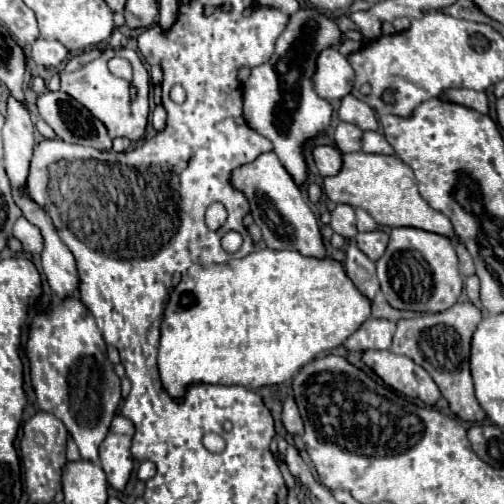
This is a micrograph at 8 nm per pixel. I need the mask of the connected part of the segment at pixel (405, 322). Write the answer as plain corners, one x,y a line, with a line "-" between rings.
465,301
465,303
455,303
451,309
443,313
429,313
413,319
401,319
397,323
397,331
393,335
393,345
391,345
391,351
399,355
407,355
417,365
423,367
437,383
441,395
449,401
449,409
459,419
469,423
481,423
487,417
487,413
479,407
475,399
471,371
469,371
471,337
481,317
483,317
481,311
471,301

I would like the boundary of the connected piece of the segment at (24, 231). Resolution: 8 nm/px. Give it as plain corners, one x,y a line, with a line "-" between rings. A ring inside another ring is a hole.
19,217
13,225
13,237
21,241
23,249
31,255
37,255
43,251
43,237
39,235
39,229
31,225
25,217

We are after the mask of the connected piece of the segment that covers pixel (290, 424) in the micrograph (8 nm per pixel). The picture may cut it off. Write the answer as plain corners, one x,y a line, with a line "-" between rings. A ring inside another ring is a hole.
289,395
283,403
283,425
285,429
291,433
291,435
303,435
303,421
301,421
301,415
299,415
299,409
297,409
297,403
293,399
293,395

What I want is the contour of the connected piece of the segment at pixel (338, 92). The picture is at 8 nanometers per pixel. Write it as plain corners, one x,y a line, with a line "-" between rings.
325,49
317,59
317,71
313,75
313,85
319,97
343,99
351,93
355,81
355,71
351,69
347,57
343,57
337,49

